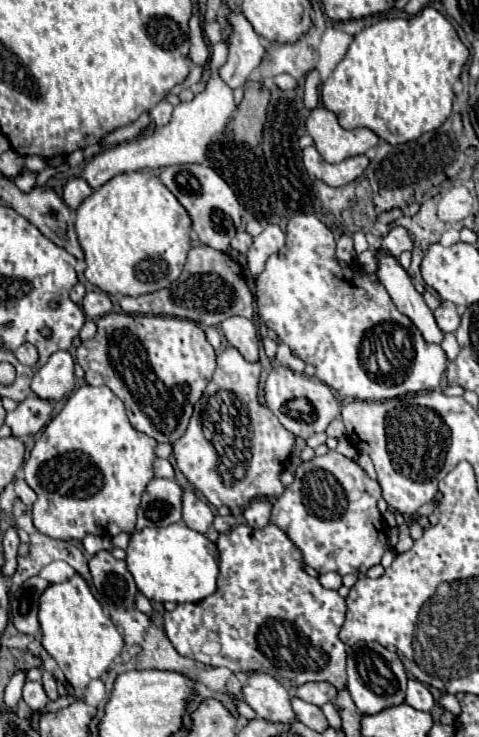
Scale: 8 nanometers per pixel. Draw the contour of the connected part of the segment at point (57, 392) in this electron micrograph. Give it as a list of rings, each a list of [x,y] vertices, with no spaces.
[[[68,351],[54,353],[32,379],[32,393],[40,399],[58,401],[74,389],[74,359]]]

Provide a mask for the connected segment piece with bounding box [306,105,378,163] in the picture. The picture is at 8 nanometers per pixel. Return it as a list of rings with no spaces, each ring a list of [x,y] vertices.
[[[322,105],[310,113],[306,129],[314,139],[318,153],[328,163],[340,163],[348,157],[364,155],[378,143],[378,135],[370,129],[342,129],[336,115]]]

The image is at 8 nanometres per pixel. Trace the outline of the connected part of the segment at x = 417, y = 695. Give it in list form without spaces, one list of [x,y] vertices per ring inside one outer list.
[[[410,679],[408,681],[408,689],[406,689],[406,703],[418,711],[430,711],[434,707],[434,699],[430,695],[430,691],[426,689],[424,683],[420,683],[418,679]]]

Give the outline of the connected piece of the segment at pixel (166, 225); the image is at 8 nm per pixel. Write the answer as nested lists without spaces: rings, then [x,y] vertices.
[[[148,171],[120,173],[76,209],[76,233],[86,255],[86,279],[108,295],[146,295],[178,279],[190,251],[192,219]]]

